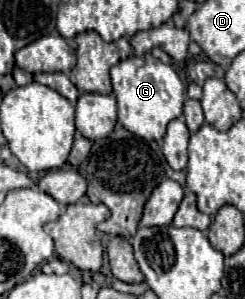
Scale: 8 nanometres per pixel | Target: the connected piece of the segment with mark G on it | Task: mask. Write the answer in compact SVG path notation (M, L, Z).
M152 54L128 56L110 70L112 94L118 102L118 120L128 132L140 136L142 140L162 142L166 126L170 120L182 116L182 106L186 98L186 86L178 78L172 66L162 64Z

